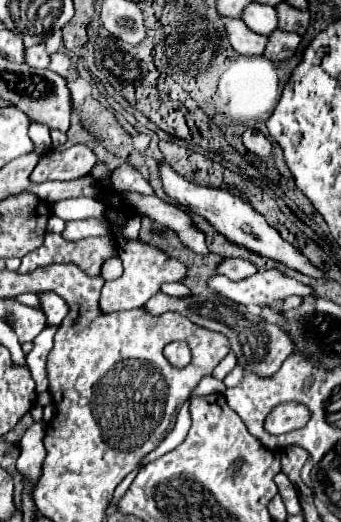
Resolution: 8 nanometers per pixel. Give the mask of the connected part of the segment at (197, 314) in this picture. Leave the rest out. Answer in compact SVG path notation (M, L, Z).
M157 293L147 301L145 309L149 309L153 315L161 315L165 311L177 311L177 313L189 317L189 321L193 321L193 323L209 329L209 331L223 333L229 339L231 349L237 355L239 365L243 365L245 371L257 373L261 377L269 377L269 375L277 373L281 363L295 351L293 339L287 335L287 331L283 331L279 325L267 323L259 315L251 315L243 305L229 301L225 297L191 295L191 297L185 297L185 299L175 299L175 297Z

